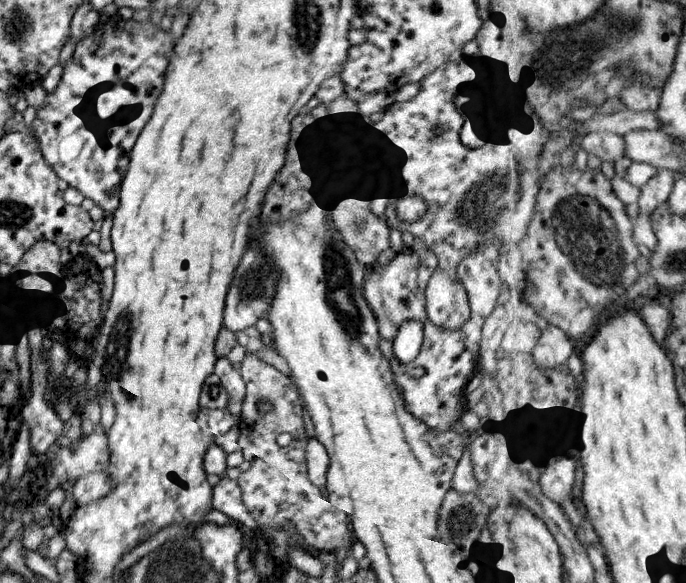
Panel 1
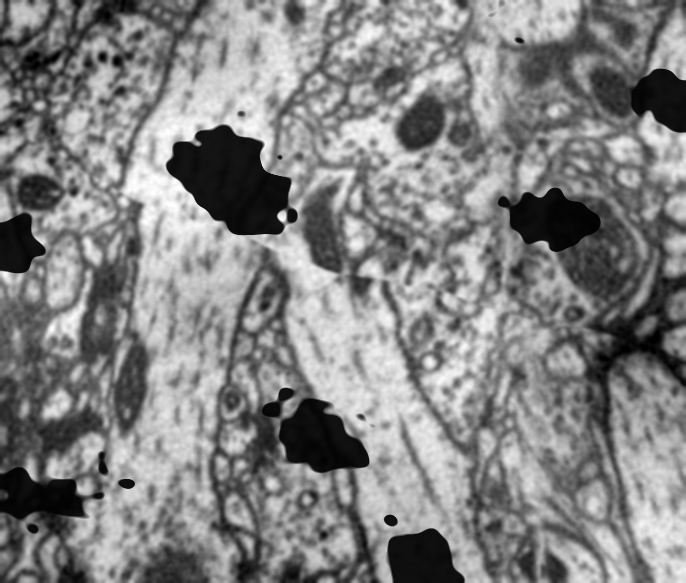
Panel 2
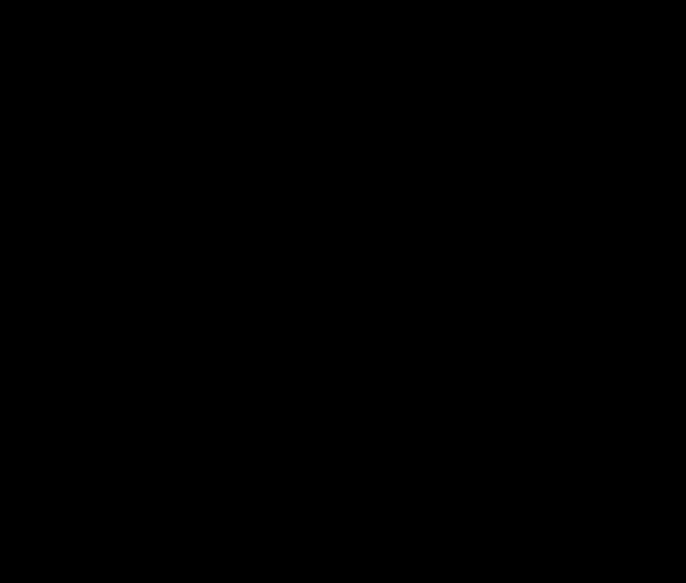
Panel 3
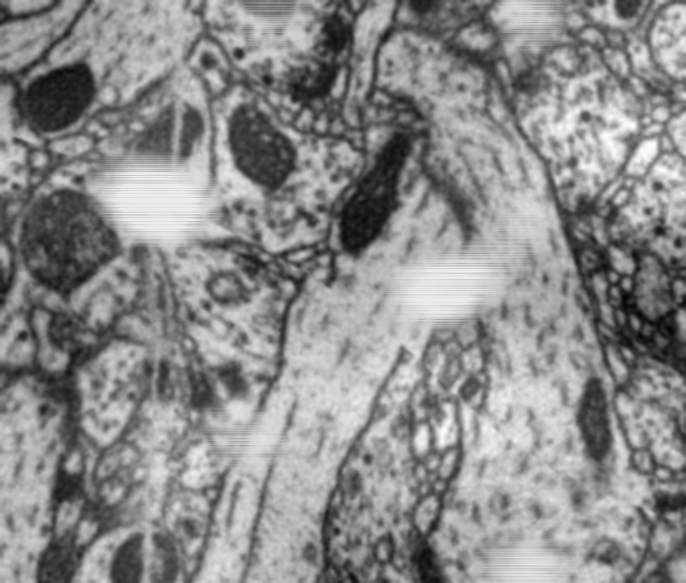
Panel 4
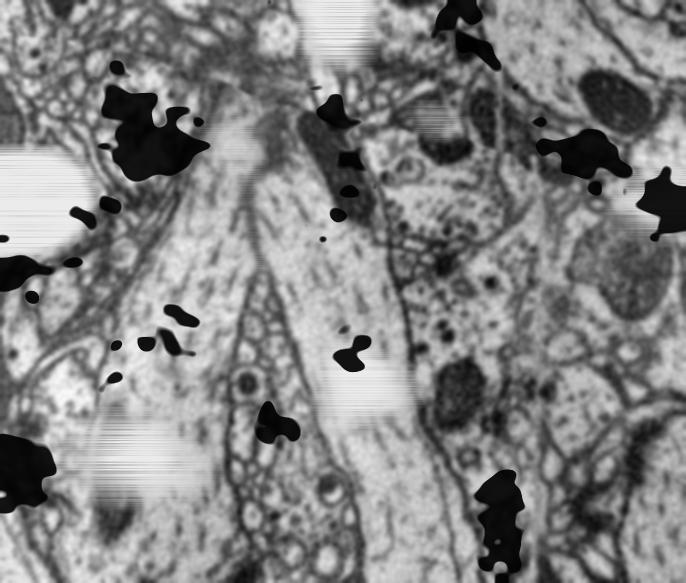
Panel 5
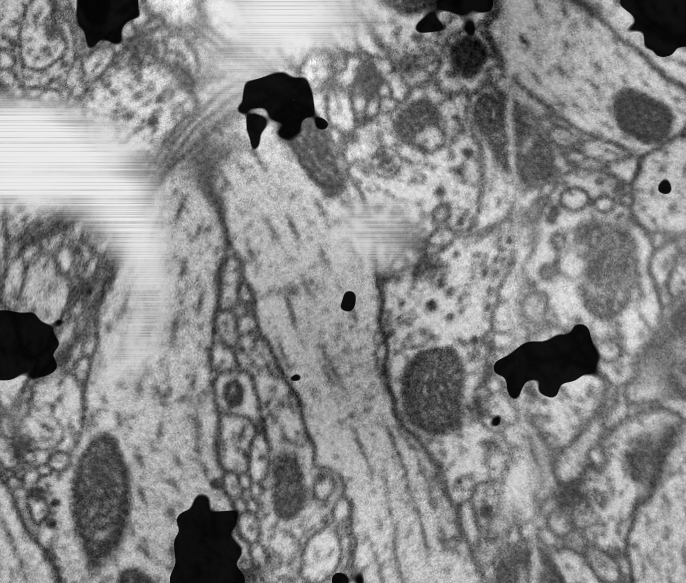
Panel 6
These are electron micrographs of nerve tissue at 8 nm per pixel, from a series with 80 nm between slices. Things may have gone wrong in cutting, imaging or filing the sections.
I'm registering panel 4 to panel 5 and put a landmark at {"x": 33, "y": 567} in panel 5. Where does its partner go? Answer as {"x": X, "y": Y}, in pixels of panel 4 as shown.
{"x": 674, "y": 554}

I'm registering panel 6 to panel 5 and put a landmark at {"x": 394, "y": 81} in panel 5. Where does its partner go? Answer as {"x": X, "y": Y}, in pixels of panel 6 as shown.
{"x": 396, "y": 83}

